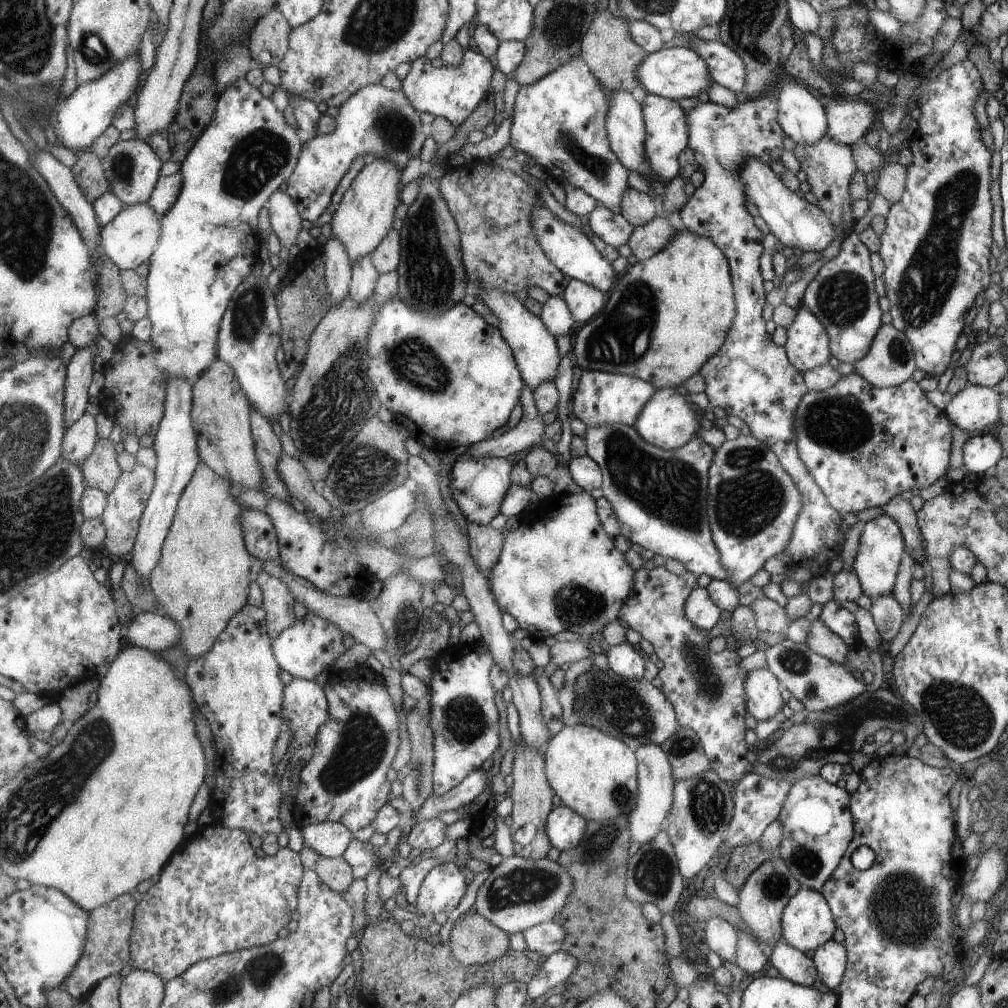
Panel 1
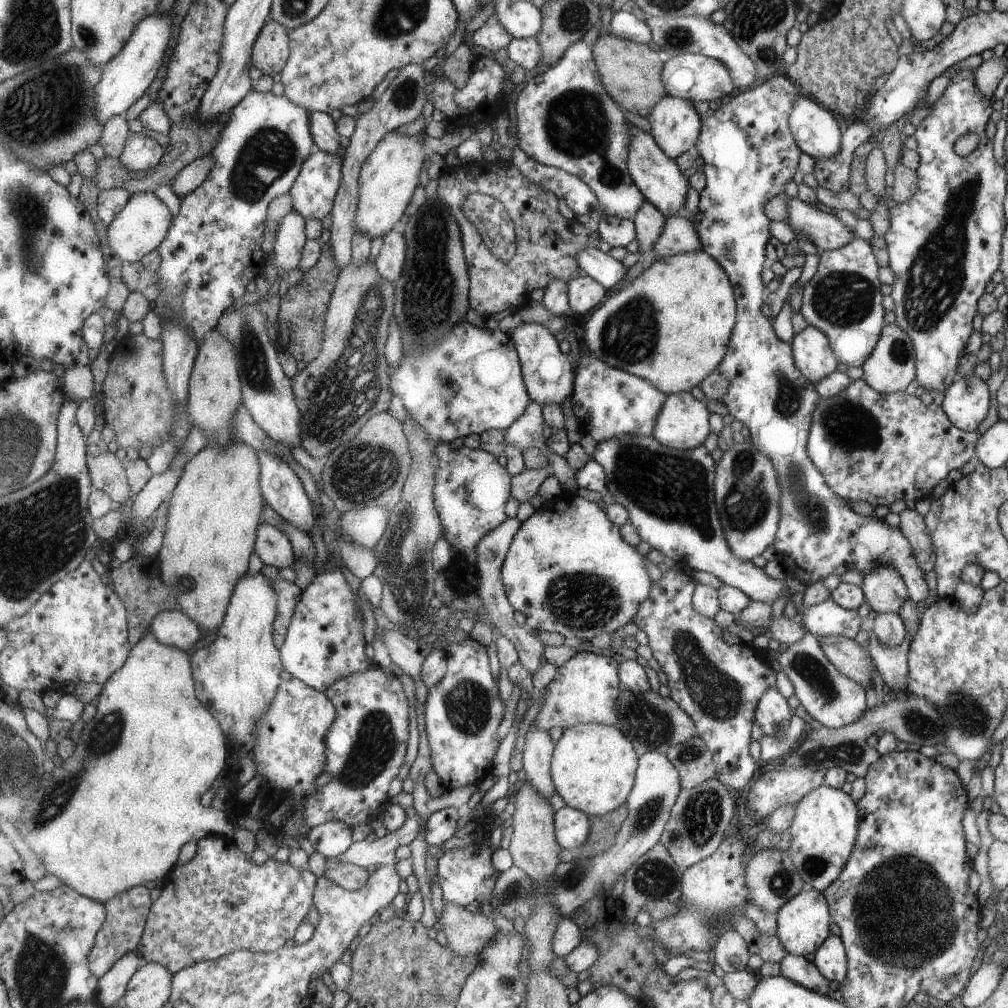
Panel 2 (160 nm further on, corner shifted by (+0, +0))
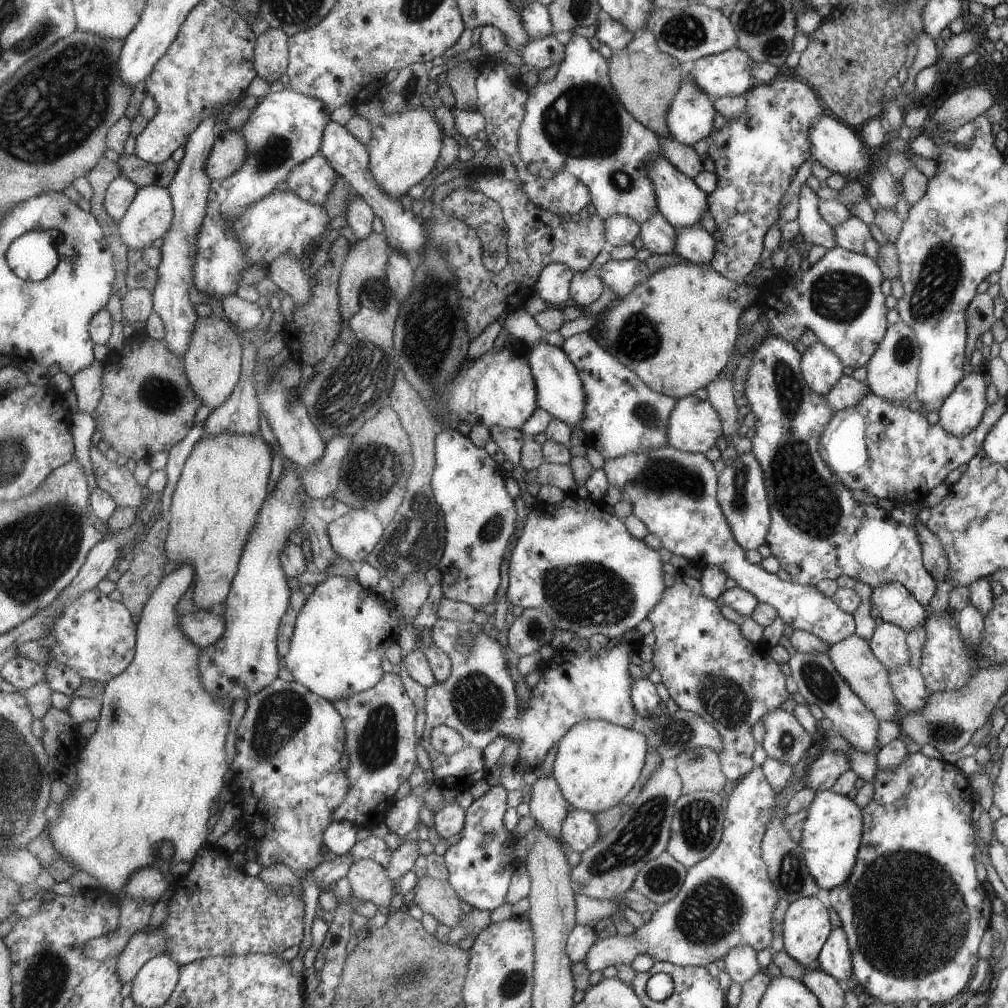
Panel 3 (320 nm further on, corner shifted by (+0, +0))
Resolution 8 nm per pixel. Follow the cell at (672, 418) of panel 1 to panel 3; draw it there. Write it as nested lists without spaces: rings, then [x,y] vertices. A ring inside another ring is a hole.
[[[687,395],[678,399],[670,412],[667,425],[667,445],[680,451],[705,454],[721,436],[721,425],[722,421],[718,411],[711,406],[709,401],[699,400],[694,395]]]

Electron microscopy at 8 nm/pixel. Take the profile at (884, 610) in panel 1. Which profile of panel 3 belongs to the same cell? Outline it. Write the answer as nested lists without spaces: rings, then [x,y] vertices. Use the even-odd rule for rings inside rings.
[[[879,624],[870,636],[869,645],[887,671],[907,665],[909,662],[910,654],[906,645],[906,632],[897,625]]]

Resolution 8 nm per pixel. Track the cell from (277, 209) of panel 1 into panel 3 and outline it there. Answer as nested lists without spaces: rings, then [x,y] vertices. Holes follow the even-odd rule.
[[[285,253],[271,261],[267,276],[280,288],[283,294],[291,297],[295,305],[309,302],[311,285],[308,271],[303,269],[303,262]]]

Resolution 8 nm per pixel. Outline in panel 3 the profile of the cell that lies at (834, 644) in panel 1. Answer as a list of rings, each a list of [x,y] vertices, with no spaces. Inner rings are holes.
[[[853,634],[850,637],[844,638],[842,641],[836,642],[829,646],[826,652],[829,660],[833,663],[835,670],[839,676],[849,685],[849,688],[858,696],[858,699],[864,704],[868,711],[880,720],[897,721],[901,716],[902,710],[895,700],[894,691],[890,685],[888,672],[882,662],[873,651],[870,649],[867,640]]]

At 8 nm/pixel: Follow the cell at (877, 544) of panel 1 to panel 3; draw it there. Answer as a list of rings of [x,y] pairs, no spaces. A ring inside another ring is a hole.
[[[898,582],[873,587],[870,601],[884,623],[897,625],[906,634],[916,626],[923,626],[928,615],[918,599]]]

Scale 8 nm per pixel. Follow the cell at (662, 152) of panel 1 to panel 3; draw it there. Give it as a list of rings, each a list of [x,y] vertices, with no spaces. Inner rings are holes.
[[[683,77],[678,92],[666,112],[670,138],[692,146],[712,132],[715,109],[710,95],[705,94],[689,77]]]

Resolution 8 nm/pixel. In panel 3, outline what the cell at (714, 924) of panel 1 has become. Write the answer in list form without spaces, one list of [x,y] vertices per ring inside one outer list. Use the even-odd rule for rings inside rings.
[[[734,946],[722,960],[724,972],[730,976],[731,981],[739,985],[762,970],[756,959],[756,950],[748,946]]]

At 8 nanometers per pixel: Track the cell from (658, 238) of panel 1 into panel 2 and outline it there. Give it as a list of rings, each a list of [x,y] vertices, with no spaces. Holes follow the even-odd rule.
[[[667,217],[652,251],[659,257],[699,251],[702,246],[693,223],[684,217]]]

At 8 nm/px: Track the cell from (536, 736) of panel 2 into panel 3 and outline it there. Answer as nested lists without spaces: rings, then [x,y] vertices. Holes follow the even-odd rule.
[[[550,774],[548,778],[537,778],[531,785],[528,806],[530,814],[537,825],[548,834],[557,839],[566,854],[567,846],[563,845],[560,835],[561,825],[567,811],[567,803],[559,792],[555,779]]]

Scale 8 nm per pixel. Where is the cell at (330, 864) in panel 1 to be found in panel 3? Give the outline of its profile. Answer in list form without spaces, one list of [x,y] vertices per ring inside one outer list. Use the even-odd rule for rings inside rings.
[[[369,858],[359,859],[352,862],[345,878],[356,899],[369,900],[379,909],[391,911],[392,884],[385,867]]]

